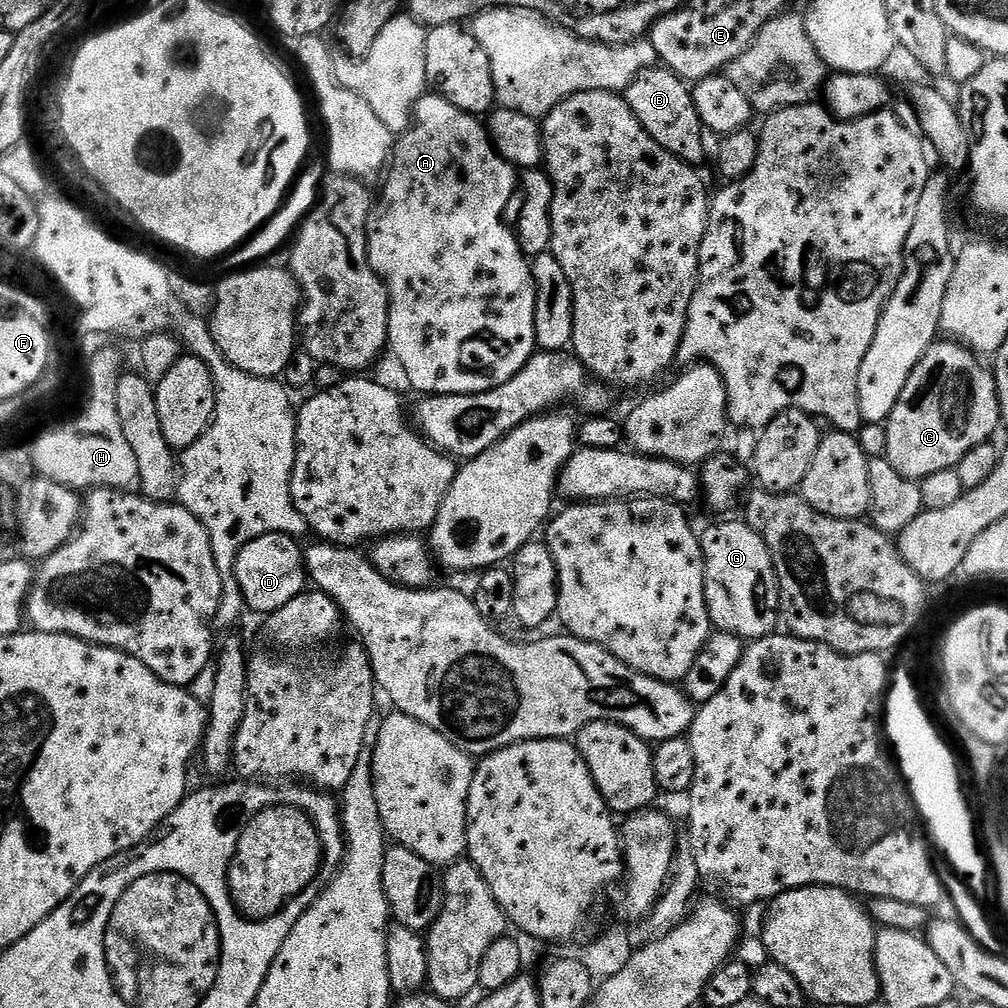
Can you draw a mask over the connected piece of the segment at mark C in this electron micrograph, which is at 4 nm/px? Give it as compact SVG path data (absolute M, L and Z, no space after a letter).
M944 338L932 344L930 350L922 354L922 362L914 366L914 374L910 374L910 382L906 382L906 390L902 390L902 398L898 398L898 406L894 406L883 429L883 455L890 466L902 474L902 478L919 482L930 474L938 474L938 470L955 468L962 462L962 458L966 458L966 454L970 454L970 450L974 450L974 446L989 443L996 428L1001 427L996 377L980 365L980 360L981 357L971 348Z

